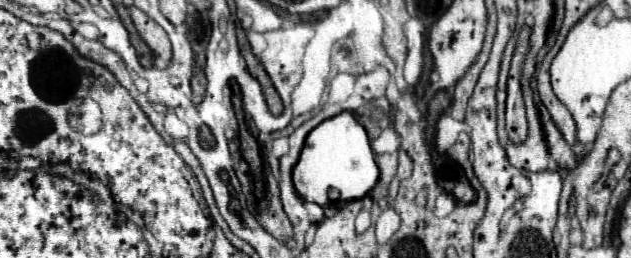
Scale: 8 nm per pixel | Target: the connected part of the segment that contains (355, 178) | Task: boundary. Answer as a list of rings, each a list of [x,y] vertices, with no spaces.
[[[343,111],[331,119],[319,123],[305,139],[299,161],[293,167],[293,185],[305,201],[313,201],[321,207],[329,205],[329,191],[335,189],[341,201],[363,199],[379,181],[379,167],[369,145],[365,127],[353,113]]]

